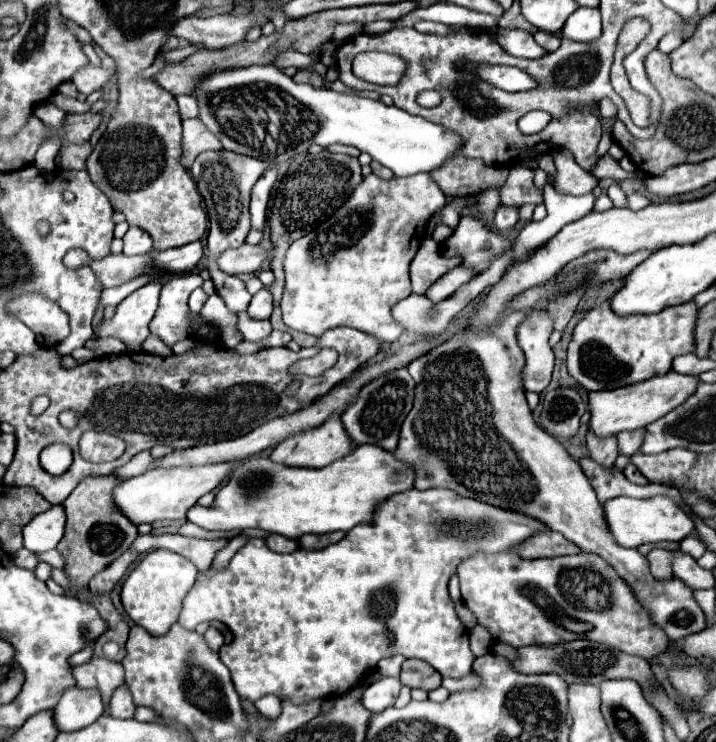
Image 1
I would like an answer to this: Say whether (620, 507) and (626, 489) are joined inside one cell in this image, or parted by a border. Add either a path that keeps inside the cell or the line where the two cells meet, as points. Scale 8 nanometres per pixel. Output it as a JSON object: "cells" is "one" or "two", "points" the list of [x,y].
{"cells":"two","points":[[604,505],[609,500],[618,497],[643,499],[667,495],[674,498],[686,511],[691,512]]}

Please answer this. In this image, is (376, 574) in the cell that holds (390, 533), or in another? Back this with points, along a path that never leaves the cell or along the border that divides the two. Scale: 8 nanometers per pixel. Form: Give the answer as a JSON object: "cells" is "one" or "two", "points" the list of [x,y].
{"cells":"one","points":[[395,553]]}

